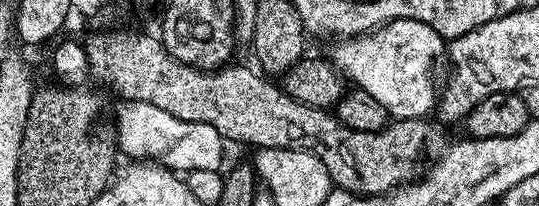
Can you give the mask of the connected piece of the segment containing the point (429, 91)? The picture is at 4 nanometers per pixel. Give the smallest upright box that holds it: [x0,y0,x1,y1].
[328,16,444,118]

